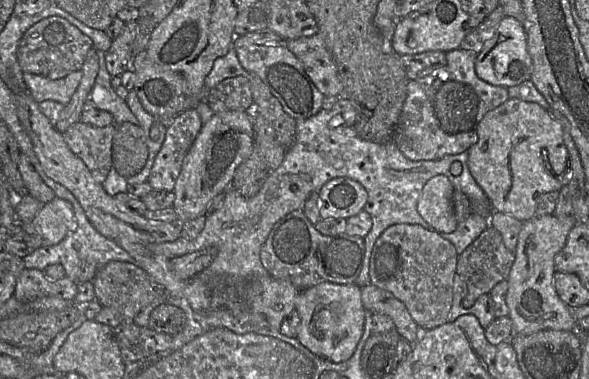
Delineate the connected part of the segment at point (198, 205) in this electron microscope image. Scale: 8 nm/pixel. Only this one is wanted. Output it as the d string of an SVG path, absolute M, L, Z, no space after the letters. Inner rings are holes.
M218 112L203 123L183 159L181 171L173 189L175 195L173 208L178 215L179 223L205 214L209 202L231 187L236 169L250 156L254 146L254 121L251 112Z

